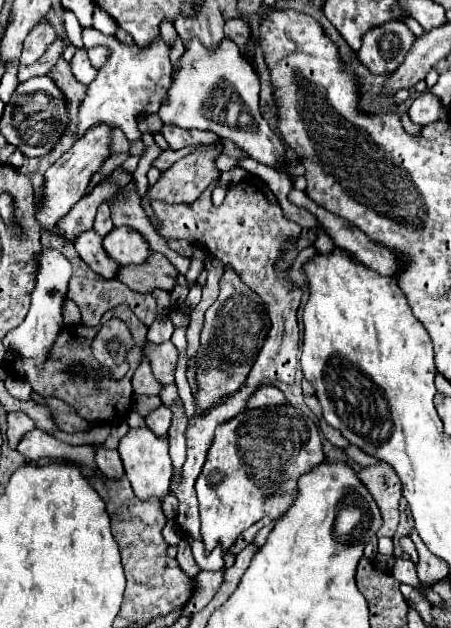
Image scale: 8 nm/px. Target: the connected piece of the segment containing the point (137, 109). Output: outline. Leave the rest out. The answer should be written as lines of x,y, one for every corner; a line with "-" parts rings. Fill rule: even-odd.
94,27
82,31
84,45
106,45
108,59
104,67
98,69
96,79
88,85
86,99
80,107
78,135
84,135
88,127
94,123
108,123
112,127
124,129
130,141
138,141
142,135
138,131
138,115
140,113
156,113
160,107
162,95
166,95
166,87
170,85
170,53
162,37
158,35
150,45
126,45
118,41
114,35
104,35

